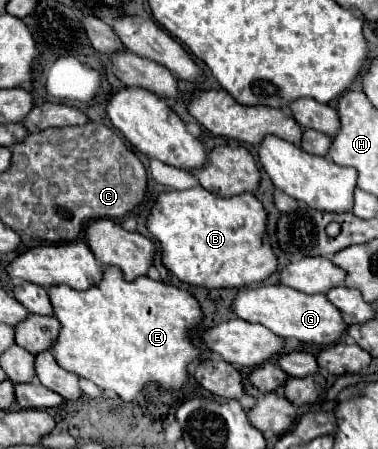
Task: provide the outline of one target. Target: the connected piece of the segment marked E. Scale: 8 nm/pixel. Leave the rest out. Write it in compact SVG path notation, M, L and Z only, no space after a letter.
M105 266L103 268L103 278L101 278L99 284L95 284L95 286L83 290L83 292L81 290L73 290L73 288L69 288L65 284L61 284L61 286L49 286L49 300L51 300L51 306L53 306L53 314L55 314L55 318L61 324L59 334L57 334L57 338L55 338L53 346L51 346L51 352L55 352L57 364L61 368L65 368L67 372L77 374L79 378L87 378L87 380L95 382L103 390L113 390L125 402L131 402L133 398L137 398L147 382L157 382L163 390L179 390L179 388L183 388L187 384L189 368L199 358L199 348L195 348L193 342L191 342L191 328L201 322L203 314L201 314L199 302L185 288L179 288L179 286L173 286L173 284L165 284L161 280L151 280L149 276L139 276L133 282L125 282L123 274L121 274L121 270L117 270L117 266Z

